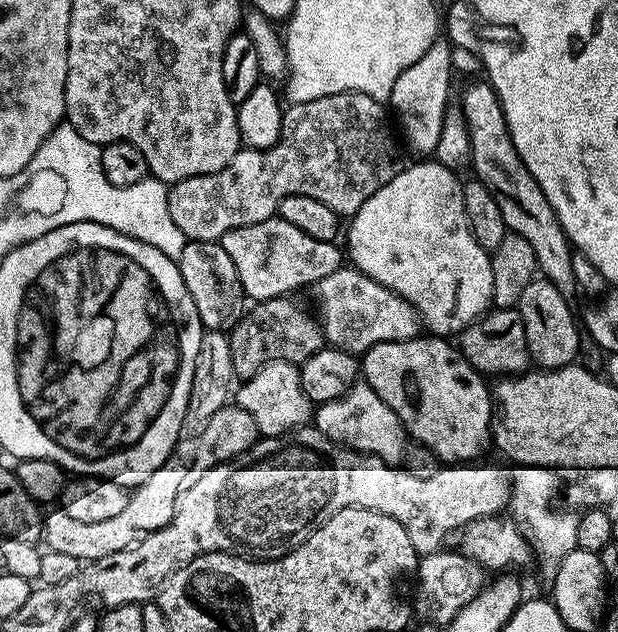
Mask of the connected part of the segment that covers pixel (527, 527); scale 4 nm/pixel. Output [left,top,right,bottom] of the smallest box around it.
[508,464,578,578]

